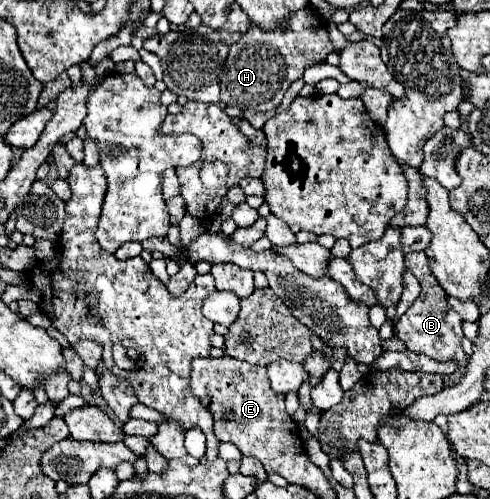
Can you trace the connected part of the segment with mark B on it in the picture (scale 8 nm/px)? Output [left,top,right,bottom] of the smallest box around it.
[397,252,467,368]

